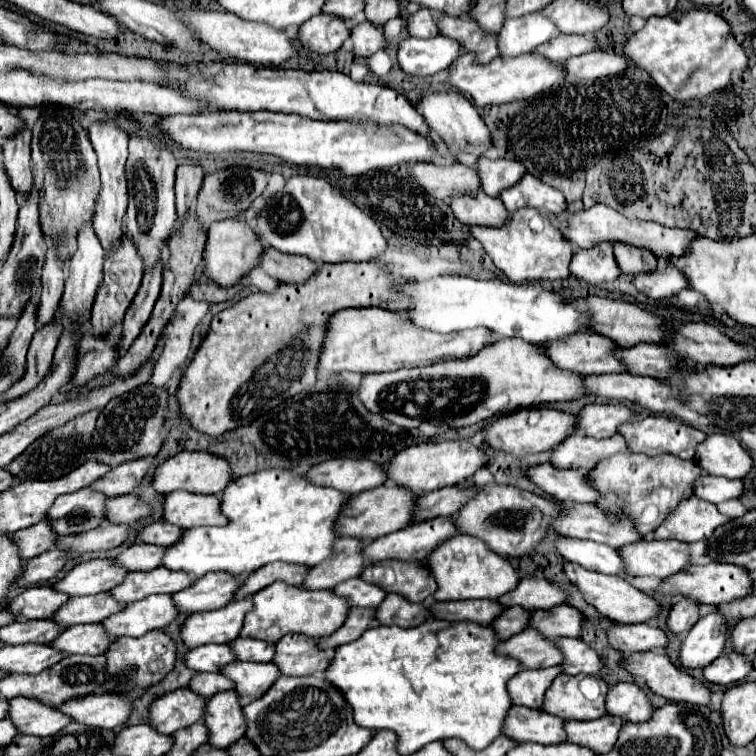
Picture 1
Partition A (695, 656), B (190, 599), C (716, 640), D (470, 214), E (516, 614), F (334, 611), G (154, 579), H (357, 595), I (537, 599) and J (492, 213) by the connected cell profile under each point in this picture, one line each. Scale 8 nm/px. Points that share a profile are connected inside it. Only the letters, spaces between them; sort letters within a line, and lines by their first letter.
A C
B
D J
E
F
G
H
I

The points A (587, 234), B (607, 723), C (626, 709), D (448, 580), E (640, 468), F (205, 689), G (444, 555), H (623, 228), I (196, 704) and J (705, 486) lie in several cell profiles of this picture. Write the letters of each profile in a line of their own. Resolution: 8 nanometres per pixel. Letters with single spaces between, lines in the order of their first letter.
A H
B
C
D G
E
F
I
J

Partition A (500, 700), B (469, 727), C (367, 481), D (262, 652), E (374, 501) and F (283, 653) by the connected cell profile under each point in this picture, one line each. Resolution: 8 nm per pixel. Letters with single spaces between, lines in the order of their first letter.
A B
C
D
E
F

